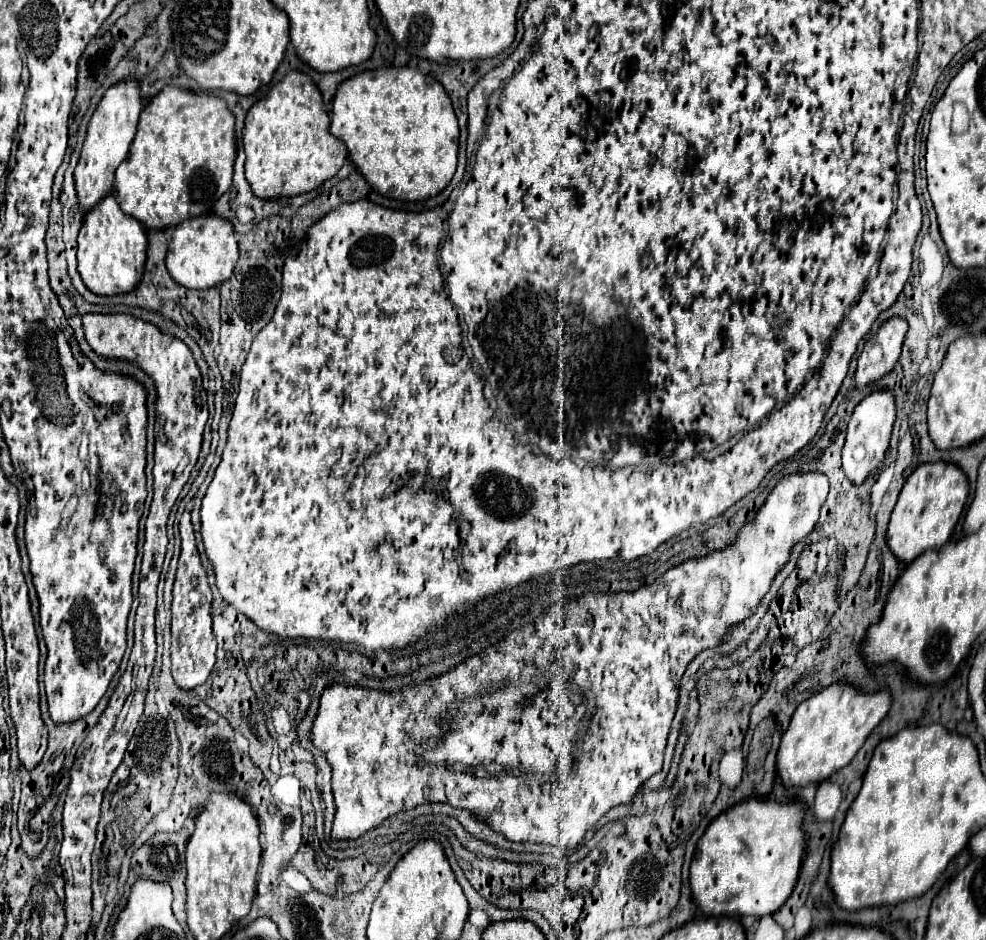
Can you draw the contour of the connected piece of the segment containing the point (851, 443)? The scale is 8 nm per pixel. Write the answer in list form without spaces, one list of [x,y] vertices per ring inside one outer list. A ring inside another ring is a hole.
[[[879,389],[869,393],[855,407],[847,427],[847,439],[843,447],[843,471],[855,485],[861,485],[867,479],[867,475],[873,469],[877,469],[877,465],[883,461],[889,447],[893,423],[895,423],[895,397],[893,397],[893,391],[889,389]]]

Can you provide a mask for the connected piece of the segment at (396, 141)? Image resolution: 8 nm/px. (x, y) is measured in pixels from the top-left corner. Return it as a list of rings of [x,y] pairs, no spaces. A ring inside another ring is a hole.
[[[379,67],[343,81],[331,107],[331,133],[347,145],[351,161],[367,183],[393,199],[421,201],[433,197],[449,185],[457,167],[459,127],[451,99],[433,75],[425,75],[415,67]]]

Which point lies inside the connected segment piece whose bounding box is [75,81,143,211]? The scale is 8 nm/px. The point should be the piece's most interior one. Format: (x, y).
(112, 127)

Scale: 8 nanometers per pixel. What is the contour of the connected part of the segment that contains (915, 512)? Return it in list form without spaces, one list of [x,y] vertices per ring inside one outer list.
[[[937,461],[921,463],[905,481],[897,505],[891,513],[887,529],[887,545],[899,561],[911,563],[927,549],[939,549],[945,545],[963,513],[969,495],[969,481],[963,469],[955,463]]]

